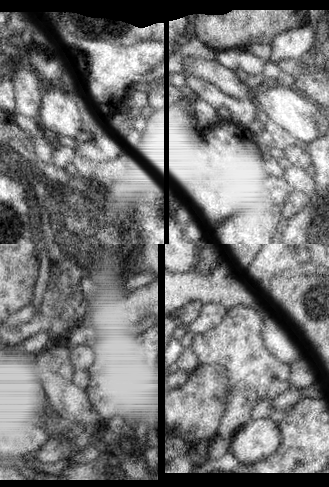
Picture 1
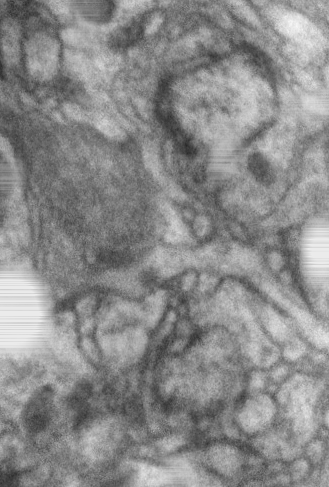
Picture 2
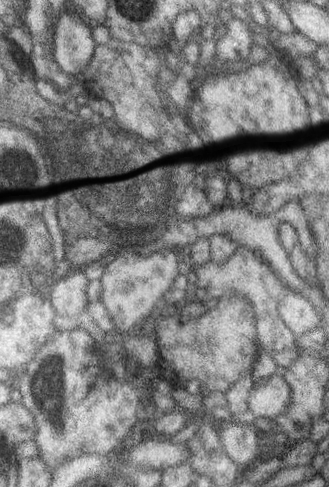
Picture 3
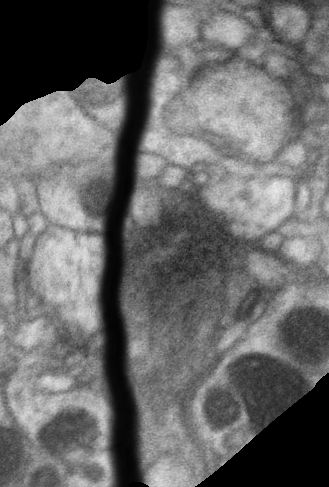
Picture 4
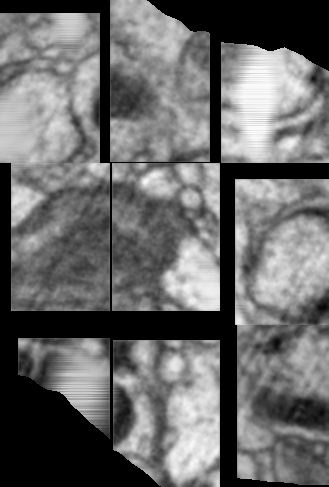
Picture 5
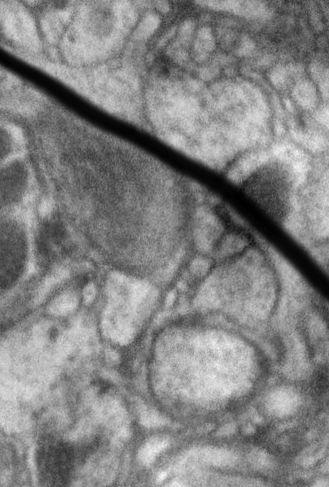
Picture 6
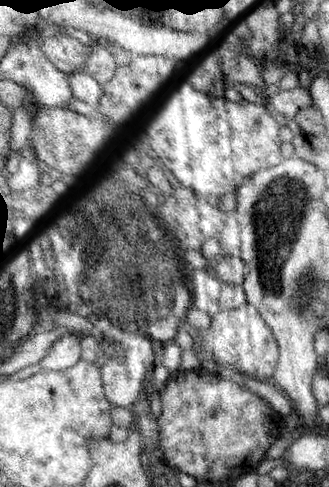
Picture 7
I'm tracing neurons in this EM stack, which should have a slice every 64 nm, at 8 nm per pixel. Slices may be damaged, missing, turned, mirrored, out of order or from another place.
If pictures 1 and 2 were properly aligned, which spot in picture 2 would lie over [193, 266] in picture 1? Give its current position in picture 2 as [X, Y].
[185, 238]

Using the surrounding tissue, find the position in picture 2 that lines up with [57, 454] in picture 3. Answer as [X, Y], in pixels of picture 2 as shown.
[51, 481]

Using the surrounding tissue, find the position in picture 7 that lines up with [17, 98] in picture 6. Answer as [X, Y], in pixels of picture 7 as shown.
[31, 194]

